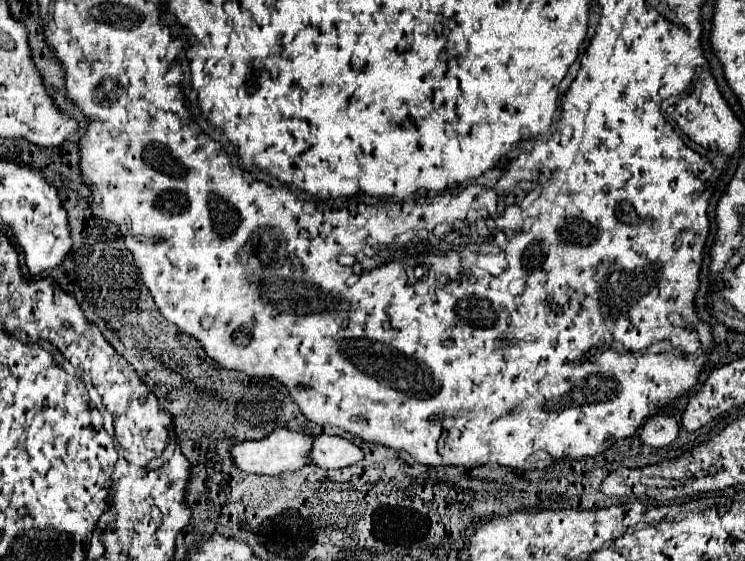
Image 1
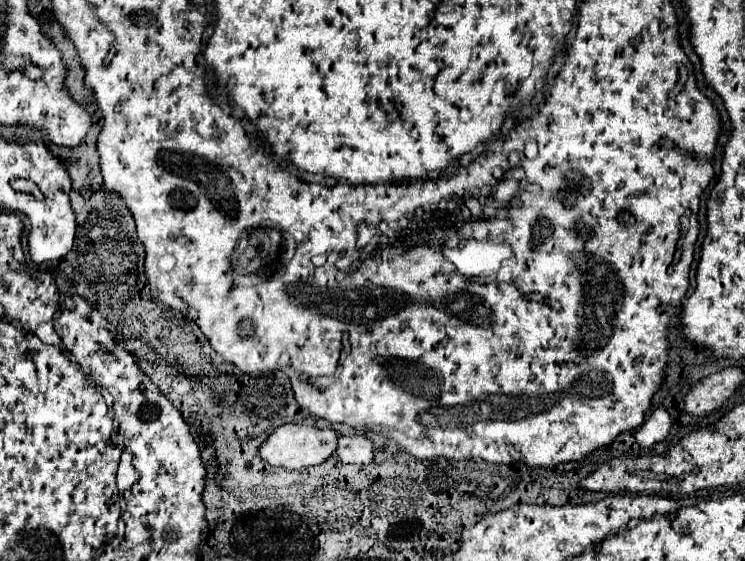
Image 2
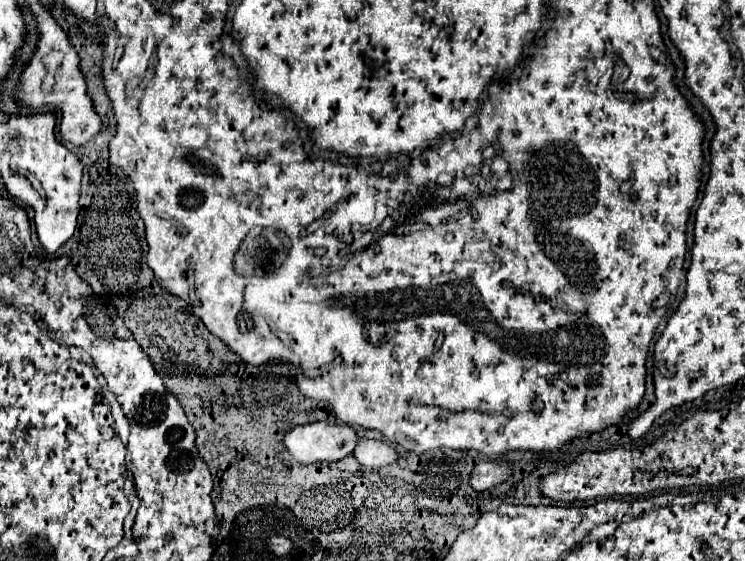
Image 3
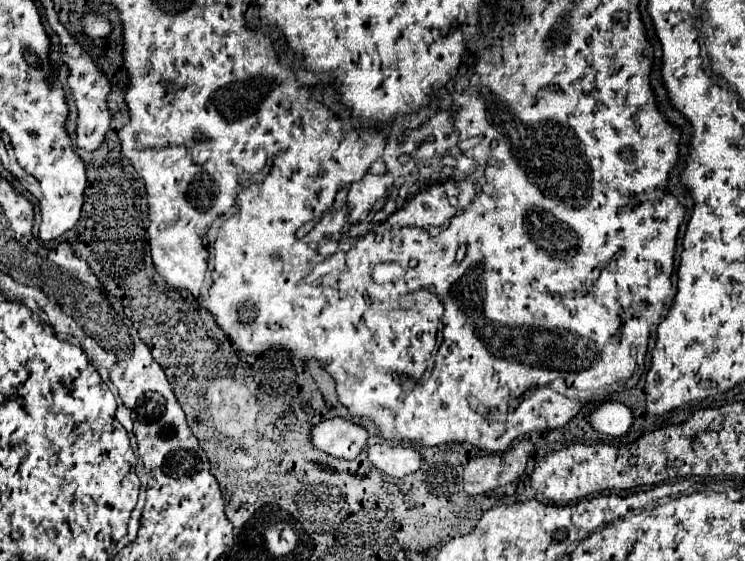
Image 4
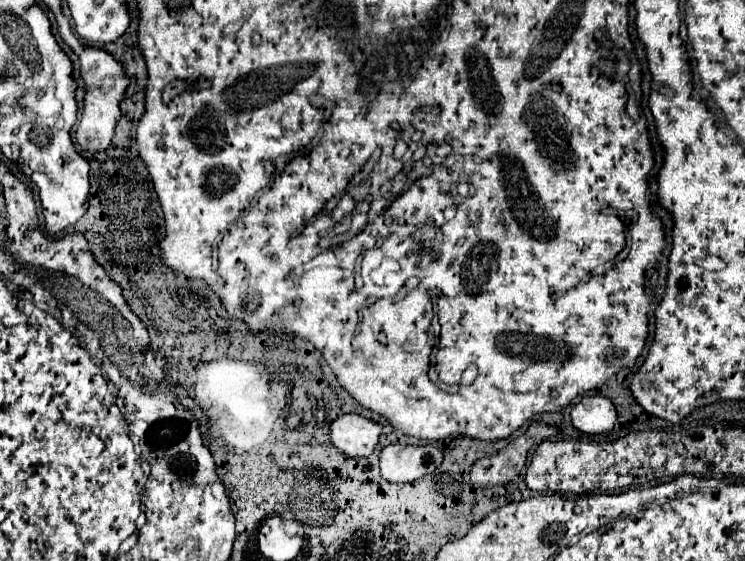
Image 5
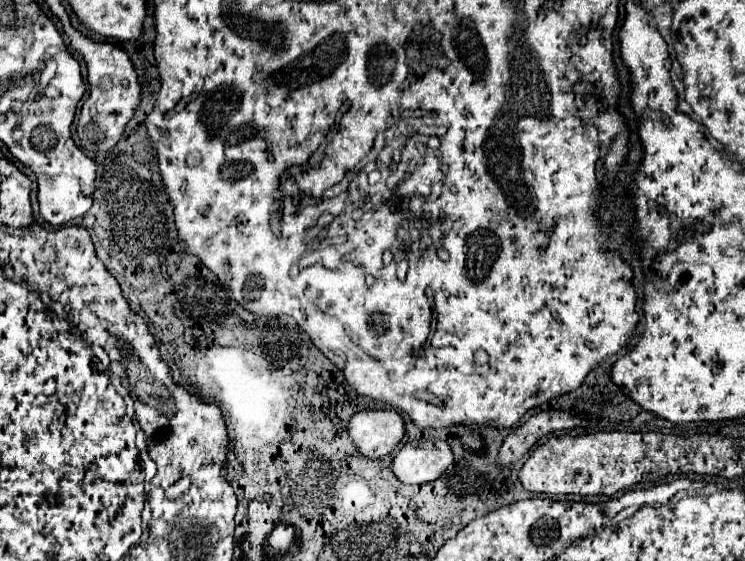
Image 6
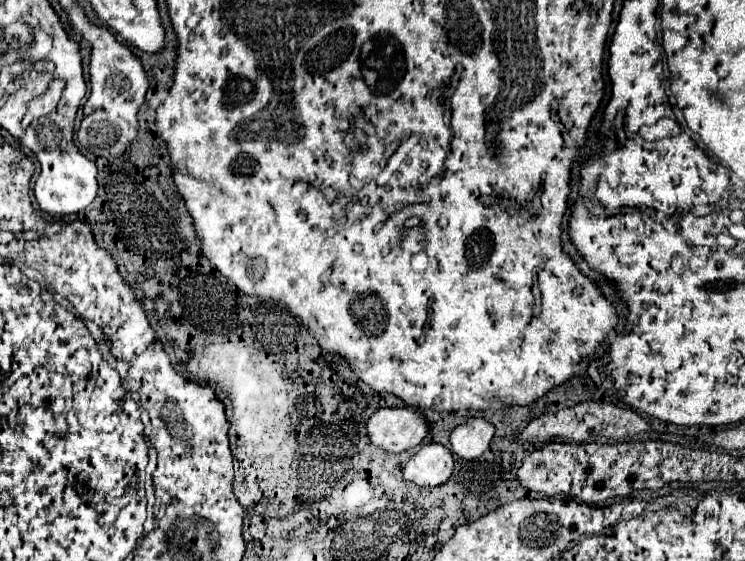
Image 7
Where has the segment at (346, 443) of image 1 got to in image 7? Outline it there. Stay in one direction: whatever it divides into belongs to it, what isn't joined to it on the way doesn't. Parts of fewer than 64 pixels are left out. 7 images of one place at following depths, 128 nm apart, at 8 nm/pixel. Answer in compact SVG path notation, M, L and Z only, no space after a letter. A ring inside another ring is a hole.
M426 444L404 466L404 478L418 486L440 486L454 472L452 452L442 444Z

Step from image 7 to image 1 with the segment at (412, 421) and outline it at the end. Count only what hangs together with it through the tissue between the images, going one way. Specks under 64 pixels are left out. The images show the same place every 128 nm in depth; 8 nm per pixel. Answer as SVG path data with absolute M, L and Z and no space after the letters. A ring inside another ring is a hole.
M276 428L272 434L268 434L262 440L256 442L242 442L232 448L232 460L234 464L248 472L248 474L282 474L282 472L296 472L310 464L308 452L312 450L312 436L306 432L294 432L288 428Z

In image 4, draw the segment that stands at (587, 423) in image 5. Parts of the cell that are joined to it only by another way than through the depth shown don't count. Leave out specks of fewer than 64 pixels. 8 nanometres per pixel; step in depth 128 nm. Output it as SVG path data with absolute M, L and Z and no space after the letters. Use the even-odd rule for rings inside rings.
M608 400L608 402L592 408L590 414L586 416L586 420L588 420L590 428L600 434L622 436L628 432L630 424L632 424L632 412L626 406Z

